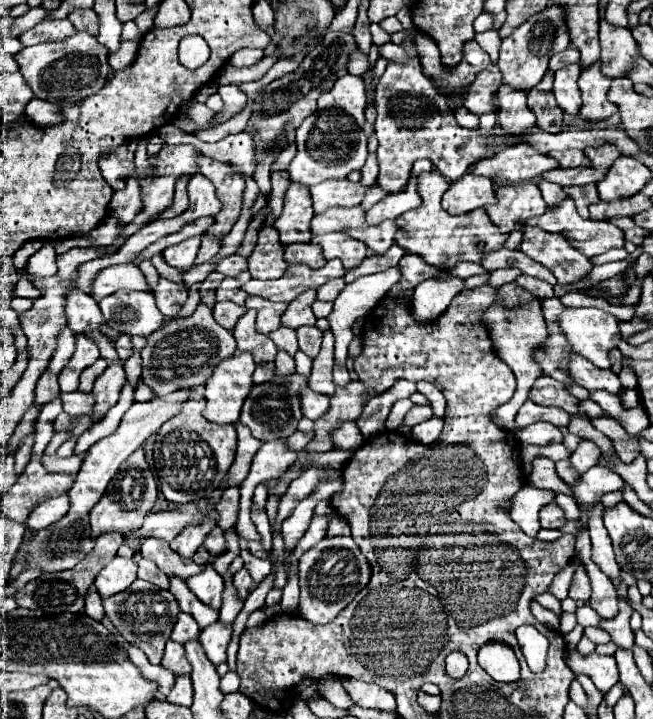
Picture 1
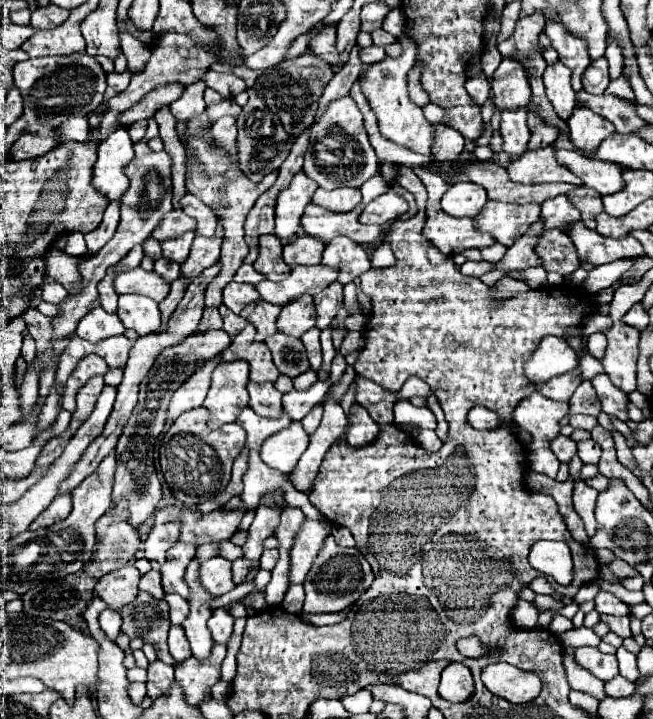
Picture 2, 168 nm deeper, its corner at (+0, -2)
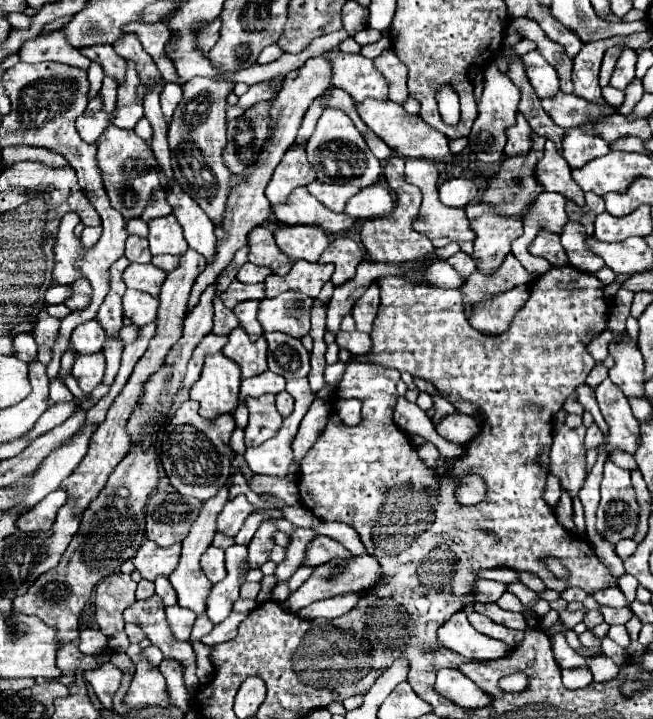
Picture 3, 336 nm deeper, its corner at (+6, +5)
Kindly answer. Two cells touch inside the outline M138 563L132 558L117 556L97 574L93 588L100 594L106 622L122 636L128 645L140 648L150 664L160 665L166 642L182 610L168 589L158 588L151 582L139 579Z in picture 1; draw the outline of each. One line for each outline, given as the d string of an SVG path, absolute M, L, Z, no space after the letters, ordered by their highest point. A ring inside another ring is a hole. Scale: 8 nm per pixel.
M117 556L97 574L93 588L101 598L109 598L123 592L136 580L138 563L132 558Z
M143 579L136 580L123 592L102 599L106 622L122 636L128 645L140 648L150 664L160 665L166 642L170 640L173 627L182 610L177 599L168 589L158 588Z

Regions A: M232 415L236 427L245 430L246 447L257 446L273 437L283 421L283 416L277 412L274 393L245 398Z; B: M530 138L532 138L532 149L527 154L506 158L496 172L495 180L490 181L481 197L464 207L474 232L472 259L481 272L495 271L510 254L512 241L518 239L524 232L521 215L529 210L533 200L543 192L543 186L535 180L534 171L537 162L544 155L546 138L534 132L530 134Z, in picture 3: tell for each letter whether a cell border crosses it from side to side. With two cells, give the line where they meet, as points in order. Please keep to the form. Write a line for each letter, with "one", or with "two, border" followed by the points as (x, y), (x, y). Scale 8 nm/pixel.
A: two, border (244, 402), (249, 413), (245, 429)
B: two, border (480, 198), (490, 203), (502, 215), (520, 215)

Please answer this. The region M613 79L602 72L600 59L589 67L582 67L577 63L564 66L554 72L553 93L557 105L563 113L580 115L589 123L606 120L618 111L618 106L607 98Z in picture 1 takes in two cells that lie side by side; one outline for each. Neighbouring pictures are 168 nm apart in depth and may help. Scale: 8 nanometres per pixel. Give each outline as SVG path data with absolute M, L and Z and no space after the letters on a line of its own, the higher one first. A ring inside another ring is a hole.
M600 59L589 67L582 67L578 81L582 94L580 117L589 123L606 120L618 111L618 106L607 98L613 79L602 72Z
M575 63L554 72L553 93L563 113L579 115L582 106L582 94L578 85L581 69L582 66Z

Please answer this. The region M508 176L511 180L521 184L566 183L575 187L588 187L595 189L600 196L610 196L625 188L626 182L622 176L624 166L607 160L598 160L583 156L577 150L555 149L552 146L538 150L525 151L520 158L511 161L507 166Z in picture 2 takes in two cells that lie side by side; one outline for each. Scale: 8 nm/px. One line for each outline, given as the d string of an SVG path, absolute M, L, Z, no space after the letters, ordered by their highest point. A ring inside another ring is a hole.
M553 145L525 151L520 158L511 161L506 169L511 180L521 184L566 183L575 187L584 186L578 176L558 162Z
M557 149L556 157L562 166L583 181L585 187L595 189L601 197L620 192L626 186L622 176L626 169L621 164L583 156L577 150Z

